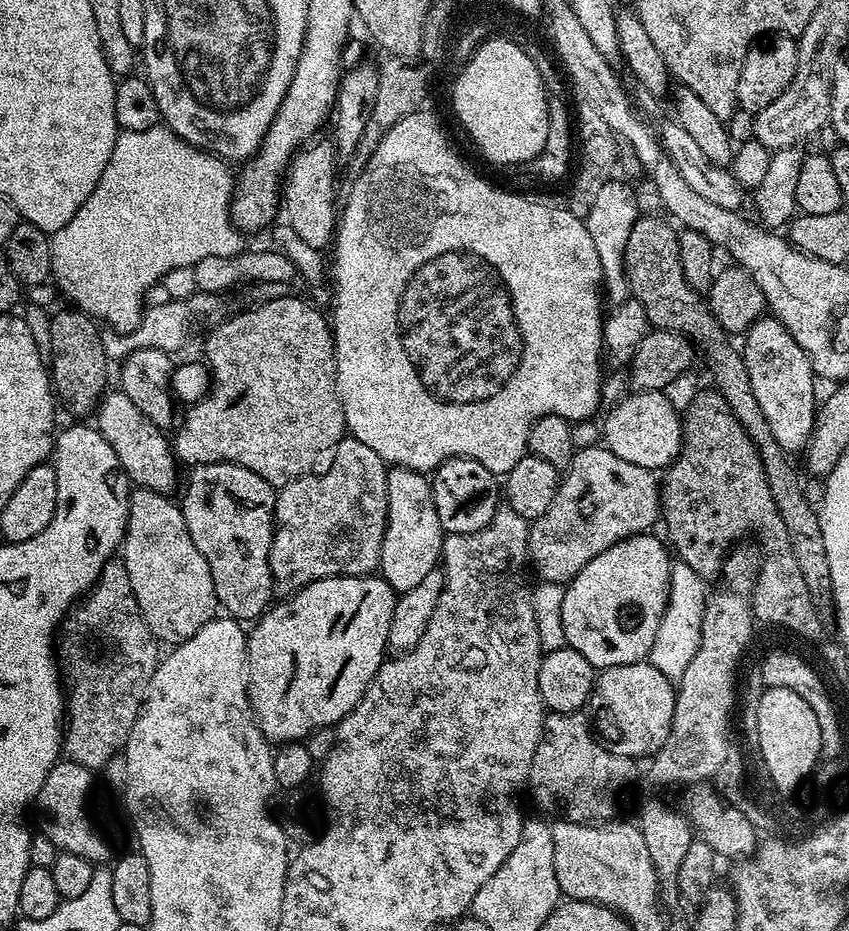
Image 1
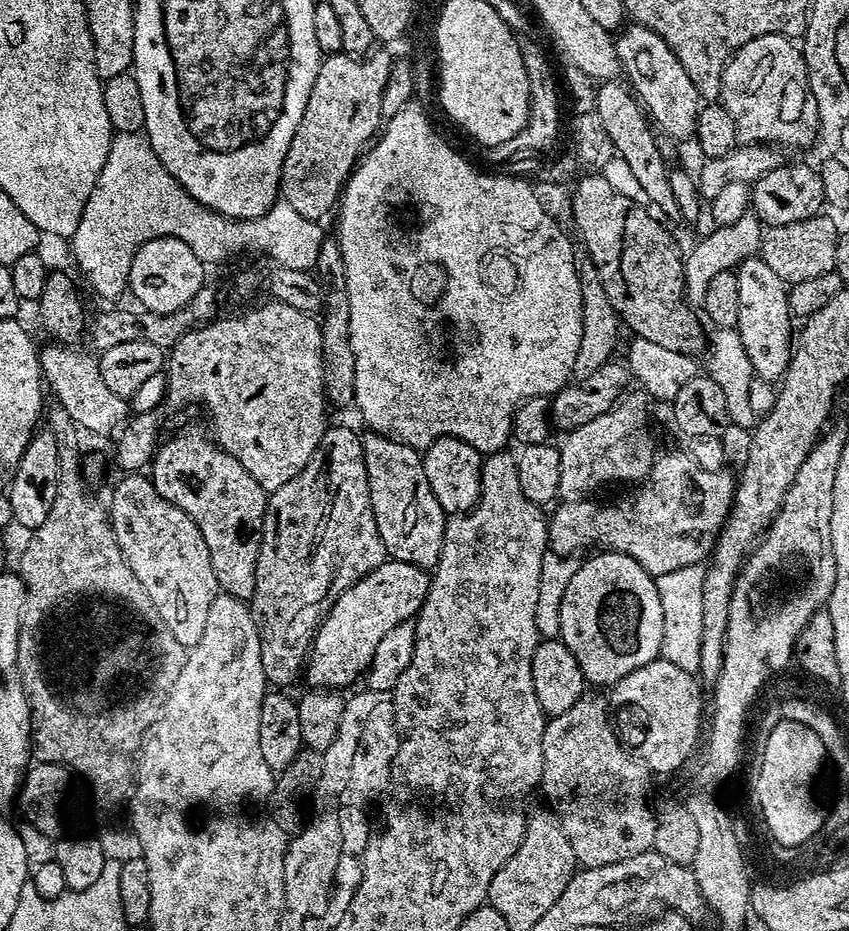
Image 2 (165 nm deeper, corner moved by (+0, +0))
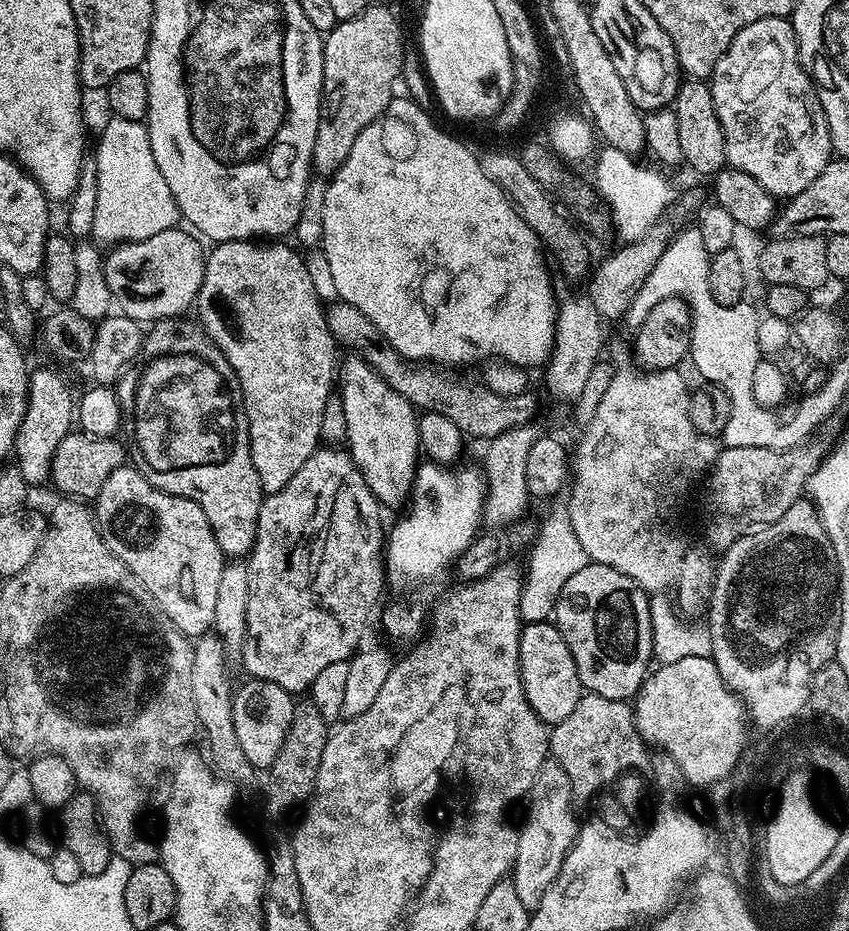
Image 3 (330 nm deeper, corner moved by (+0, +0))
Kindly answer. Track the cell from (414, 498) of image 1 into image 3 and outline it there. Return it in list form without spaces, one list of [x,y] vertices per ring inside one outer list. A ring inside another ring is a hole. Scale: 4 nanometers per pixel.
[[[348,358],[352,360],[343,361],[342,375],[338,380],[338,395],[342,402],[342,410],[346,410],[346,430],[348,438],[346,441],[347,451],[350,453],[352,461],[358,466],[366,486],[370,486],[372,493],[385,509],[396,508],[405,503],[411,497],[412,483],[416,477],[418,459],[422,449],[420,446],[420,435],[418,434],[417,409],[412,407],[410,401],[402,398],[398,390],[394,390],[385,380],[378,378],[374,370],[364,360],[359,358]]]

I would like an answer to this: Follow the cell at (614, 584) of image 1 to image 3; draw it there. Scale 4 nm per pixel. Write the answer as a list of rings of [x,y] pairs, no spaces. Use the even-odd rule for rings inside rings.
[[[589,562],[562,586],[562,594],[556,603],[554,623],[562,638],[566,638],[566,646],[570,646],[570,654],[574,654],[574,666],[578,670],[581,689],[598,694],[602,698],[631,701],[640,687],[644,685],[644,677],[653,663],[652,655],[652,623],[650,622],[650,596],[643,588],[639,588],[626,574],[618,574],[610,566],[602,566]]]

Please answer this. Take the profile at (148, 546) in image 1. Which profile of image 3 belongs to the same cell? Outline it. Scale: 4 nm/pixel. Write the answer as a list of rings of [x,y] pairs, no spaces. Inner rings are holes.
[[[125,466],[114,470],[114,474],[102,482],[102,490],[94,501],[94,515],[106,546],[140,579],[142,586],[150,590],[166,618],[178,626],[183,636],[205,635],[213,627],[214,601],[218,598],[218,581],[222,578],[226,557],[214,538],[214,530],[210,530],[210,522],[206,522],[206,514],[202,514],[202,506],[190,498],[158,490],[141,474],[139,467]]]

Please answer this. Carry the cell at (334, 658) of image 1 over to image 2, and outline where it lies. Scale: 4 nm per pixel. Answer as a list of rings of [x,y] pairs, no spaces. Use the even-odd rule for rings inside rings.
[[[391,558],[385,559],[382,566],[354,582],[354,586],[350,586],[338,597],[312,636],[312,646],[306,661],[306,680],[308,676],[309,685],[312,688],[344,690],[347,684],[354,683],[359,676],[361,679],[371,668],[374,650],[385,634],[394,630],[394,626],[412,620],[419,613],[420,607],[424,605],[429,583],[430,576],[425,569]]]

